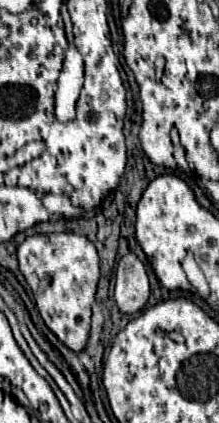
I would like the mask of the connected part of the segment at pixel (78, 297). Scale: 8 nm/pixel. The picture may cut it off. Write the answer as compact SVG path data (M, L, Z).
M53 233L31 235L19 249L19 269L25 275L37 309L45 325L73 351L83 351L89 337L91 305L95 301L95 289L99 281L99 255L95 245L77 233Z

